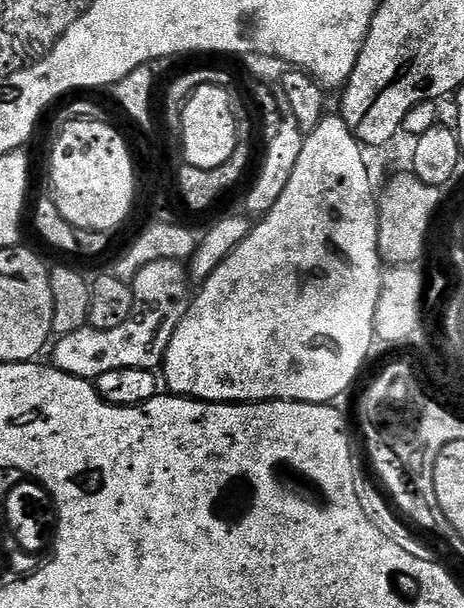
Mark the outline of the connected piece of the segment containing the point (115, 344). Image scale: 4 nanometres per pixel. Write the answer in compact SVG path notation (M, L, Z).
M159 260L150 262L150 266L142 266L132 284L132 316L126 318L122 326L114 326L114 330L98 330L89 326L59 337L50 348L51 367L89 382L95 382L110 370L159 369L170 346L170 338L174 338L174 330L178 330L178 322L186 318L186 310L192 304L194 288L191 286L189 269L179 260Z

